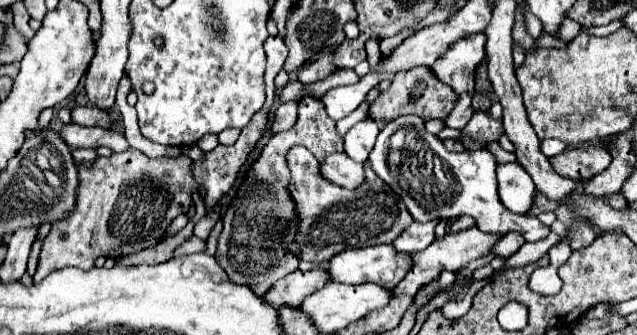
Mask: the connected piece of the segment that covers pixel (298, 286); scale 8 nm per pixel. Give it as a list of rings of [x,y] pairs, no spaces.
[[[322,267],[312,269],[308,273],[296,269],[292,275],[286,275],[284,279],[276,281],[266,291],[266,295],[262,295],[262,299],[276,311],[280,307],[298,307],[298,303],[302,303],[302,299],[310,295],[310,291],[318,291],[318,287],[324,287],[326,281],[330,279],[326,279],[326,271]]]

